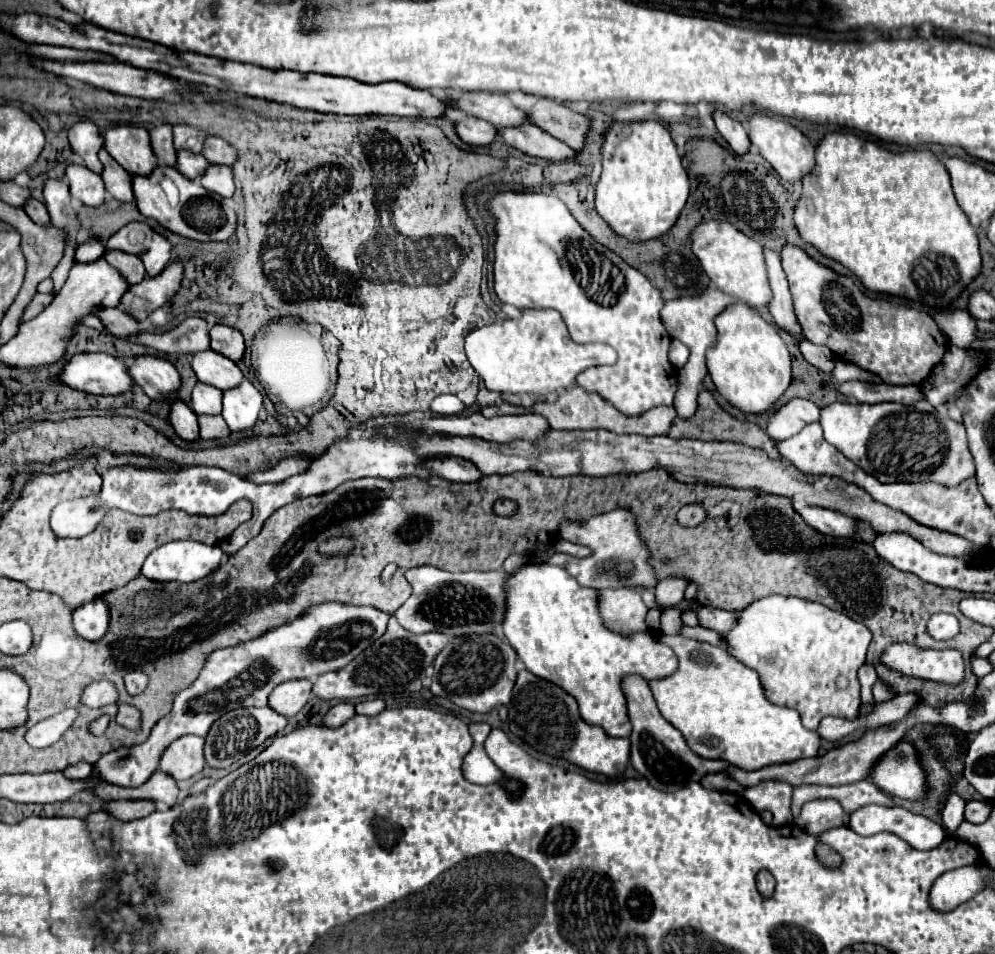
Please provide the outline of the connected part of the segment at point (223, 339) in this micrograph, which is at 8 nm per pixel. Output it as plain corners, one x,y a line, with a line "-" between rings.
215,324
211,328
211,348
233,362
239,362
245,354
245,344
243,344
241,332
237,328
231,328
225,324

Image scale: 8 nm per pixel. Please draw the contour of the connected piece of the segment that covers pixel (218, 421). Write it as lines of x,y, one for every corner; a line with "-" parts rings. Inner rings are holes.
199,418
201,426
201,438
203,440
217,440
217,438
227,438
231,436
229,426
223,422
223,418

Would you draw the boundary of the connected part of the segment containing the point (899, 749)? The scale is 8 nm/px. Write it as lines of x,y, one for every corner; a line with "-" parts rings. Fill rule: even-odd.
897,744
883,754
871,772
875,784
893,796
921,800
925,796
925,770
919,764
917,752
911,744

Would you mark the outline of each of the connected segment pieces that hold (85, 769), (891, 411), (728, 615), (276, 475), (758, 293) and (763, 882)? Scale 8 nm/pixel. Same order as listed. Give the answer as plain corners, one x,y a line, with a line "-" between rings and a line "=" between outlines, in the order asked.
77,762
77,764
67,766
67,768
63,770
63,774
65,774
67,778
85,778
85,776
89,774
89,770
91,770
91,766
89,766
87,762
=
833,402
821,410
819,422
825,440
879,482
937,482
951,488
975,476
965,426
923,410
923,402
911,406
897,402
=
703,606
699,612
697,612
699,620
701,620
701,626
707,626
707,628
715,628
719,632
727,632
735,626
737,622
737,614
735,612
727,612
727,610
717,610
717,608
707,608
=
283,458
277,466
265,470
265,472
255,472
249,474
247,478
253,482
281,482
289,478
291,474
299,474
299,470
305,470
309,462
305,458
=
705,220
691,232
691,250
701,262
703,272
711,278
711,286
733,294
741,302
755,308
765,308
767,298
771,298
771,288
767,282
767,270
763,266
763,246
753,238
739,232
731,222
725,220
=
761,870
756,878
757,889
763,896
771,896
775,888
775,879
767,870

